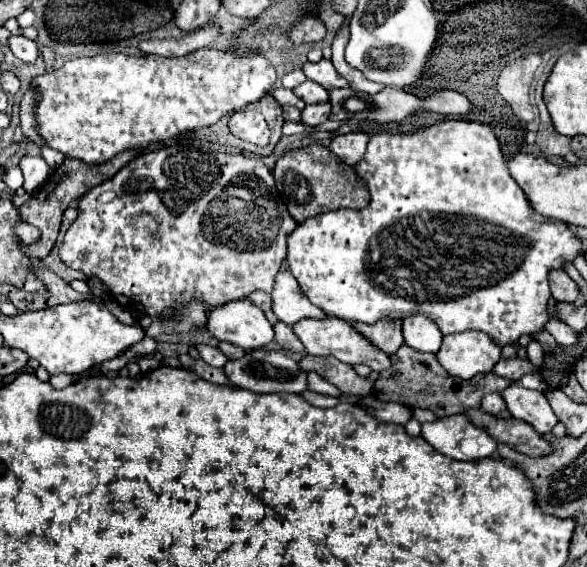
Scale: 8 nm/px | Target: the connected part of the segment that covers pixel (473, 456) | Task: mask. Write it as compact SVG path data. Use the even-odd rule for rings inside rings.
M464 415L422 423L422 437L438 453L458 461L484 459L496 451L496 441L480 427L474 427Z

